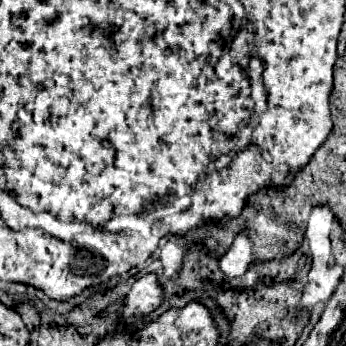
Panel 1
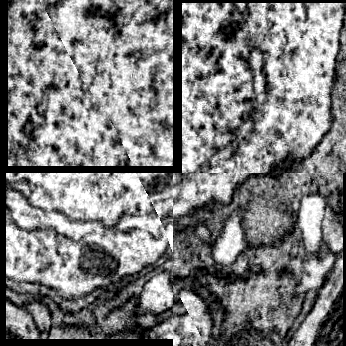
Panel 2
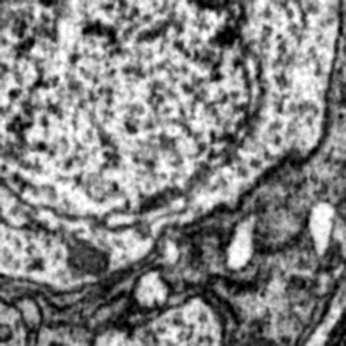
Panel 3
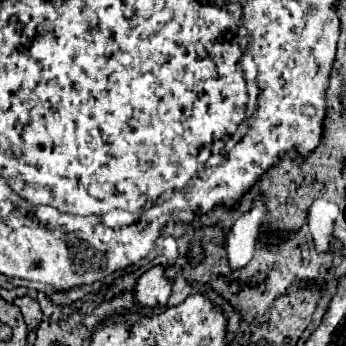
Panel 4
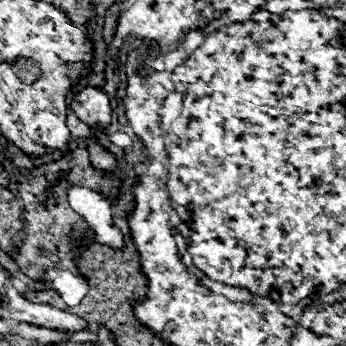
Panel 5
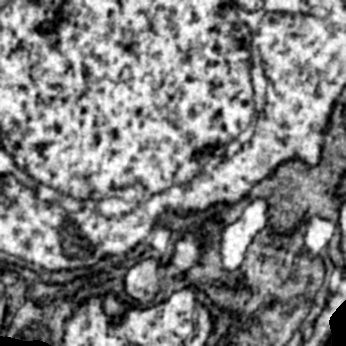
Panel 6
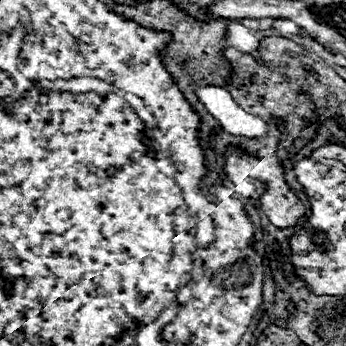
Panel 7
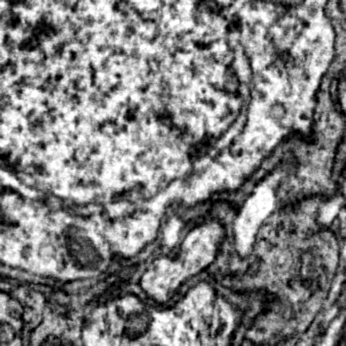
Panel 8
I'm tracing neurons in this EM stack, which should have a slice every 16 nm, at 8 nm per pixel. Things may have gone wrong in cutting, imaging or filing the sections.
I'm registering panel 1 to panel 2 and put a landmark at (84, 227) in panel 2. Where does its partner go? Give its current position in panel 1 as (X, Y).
(73, 226)

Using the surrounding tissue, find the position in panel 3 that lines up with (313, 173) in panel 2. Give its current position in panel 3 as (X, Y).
(322, 183)

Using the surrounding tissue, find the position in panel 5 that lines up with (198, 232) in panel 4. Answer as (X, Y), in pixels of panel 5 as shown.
(118, 170)

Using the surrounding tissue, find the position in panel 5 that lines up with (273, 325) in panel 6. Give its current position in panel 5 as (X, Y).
(2, 213)

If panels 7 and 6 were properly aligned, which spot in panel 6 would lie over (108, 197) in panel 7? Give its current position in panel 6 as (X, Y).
(148, 117)

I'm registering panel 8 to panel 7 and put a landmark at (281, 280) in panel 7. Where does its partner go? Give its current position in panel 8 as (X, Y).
(88, 298)

